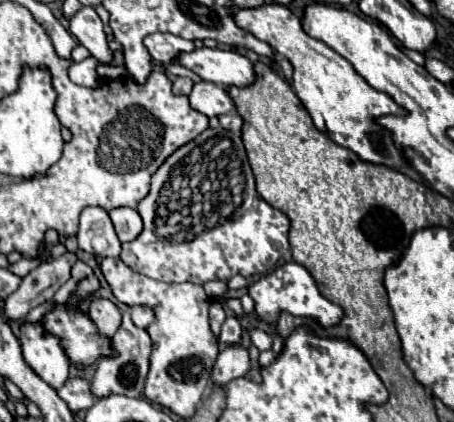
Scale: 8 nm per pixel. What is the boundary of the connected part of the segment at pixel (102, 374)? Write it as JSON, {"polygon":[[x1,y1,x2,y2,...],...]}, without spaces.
{"polygon":[[125,311,123,313,123,323,117,329,117,333,111,337,111,347,115,351,113,357,101,357,97,363,95,377,91,381,91,391,95,397,107,397,111,393,127,395,127,397,139,397,143,393,143,385,149,373,149,355,151,355,151,339,149,333,141,327,137,327,131,321,131,315]]}

